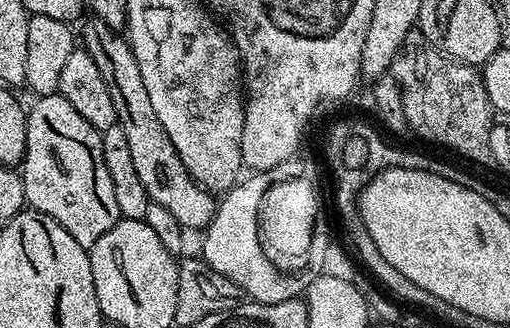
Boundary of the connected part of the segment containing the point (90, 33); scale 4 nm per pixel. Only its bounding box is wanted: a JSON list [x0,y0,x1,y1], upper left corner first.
[83,17,218,229]

